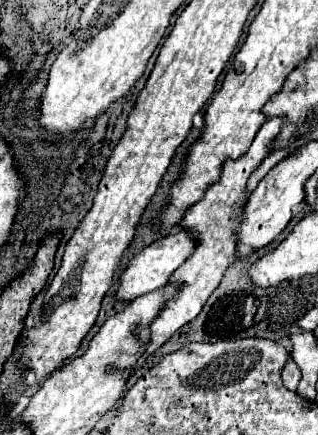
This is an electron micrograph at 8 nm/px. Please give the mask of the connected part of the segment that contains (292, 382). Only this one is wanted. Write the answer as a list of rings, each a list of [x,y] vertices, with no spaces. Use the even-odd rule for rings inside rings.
[[[289,359],[287,365],[283,367],[281,375],[283,375],[283,385],[285,385],[289,391],[295,391],[297,383],[299,383],[299,379],[301,379],[301,371],[299,371],[299,367],[297,367],[291,359]]]

